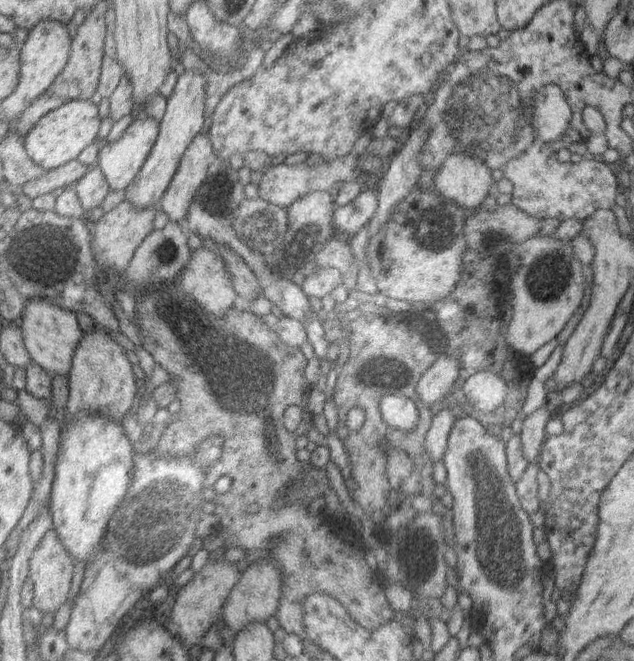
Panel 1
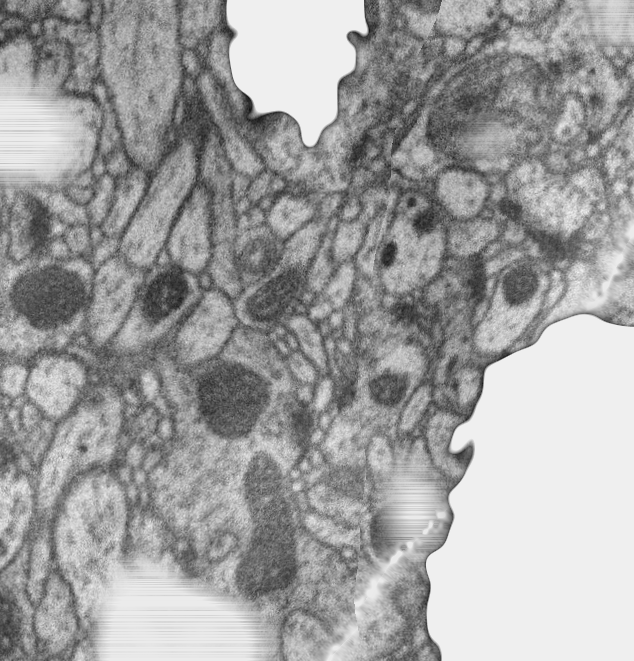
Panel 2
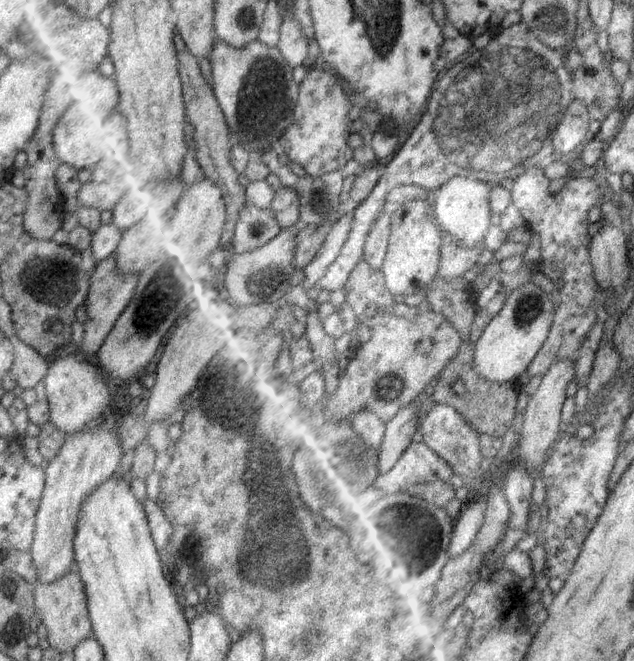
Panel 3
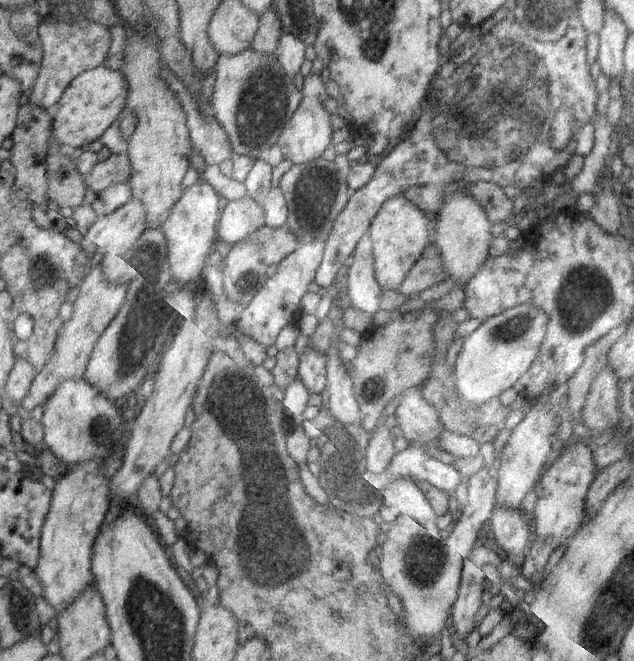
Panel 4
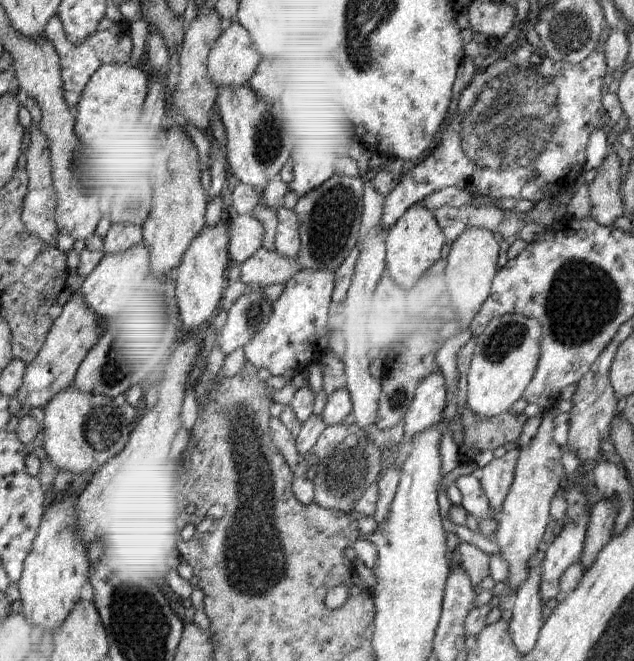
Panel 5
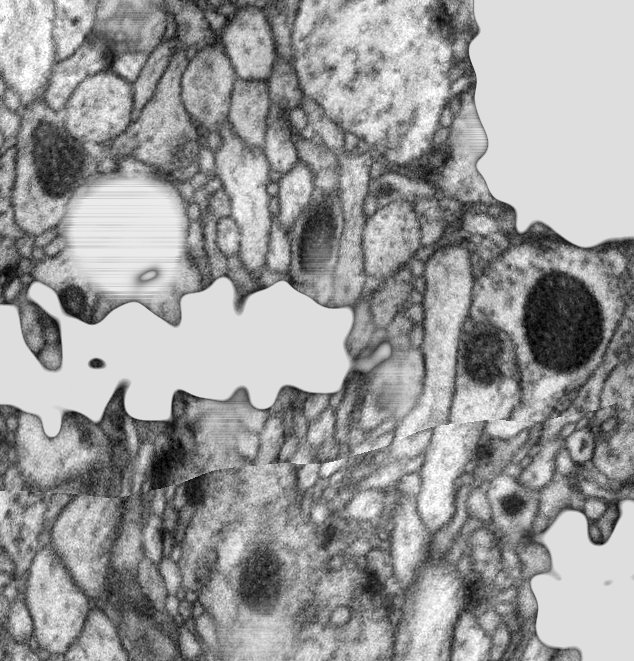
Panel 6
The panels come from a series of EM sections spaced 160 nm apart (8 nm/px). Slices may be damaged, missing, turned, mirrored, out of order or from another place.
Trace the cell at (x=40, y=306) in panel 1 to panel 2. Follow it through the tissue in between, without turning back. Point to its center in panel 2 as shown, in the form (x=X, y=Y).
(x=57, y=377)

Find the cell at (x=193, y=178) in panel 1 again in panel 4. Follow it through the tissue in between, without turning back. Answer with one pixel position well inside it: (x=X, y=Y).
(x=192, y=227)

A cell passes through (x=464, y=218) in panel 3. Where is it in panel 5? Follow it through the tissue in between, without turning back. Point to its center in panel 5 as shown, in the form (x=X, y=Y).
(x=472, y=265)

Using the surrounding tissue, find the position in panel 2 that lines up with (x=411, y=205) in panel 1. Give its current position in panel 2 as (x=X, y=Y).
(x=409, y=194)

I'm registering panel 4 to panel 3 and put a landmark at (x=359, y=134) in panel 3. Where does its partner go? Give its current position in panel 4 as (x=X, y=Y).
(x=353, y=126)

